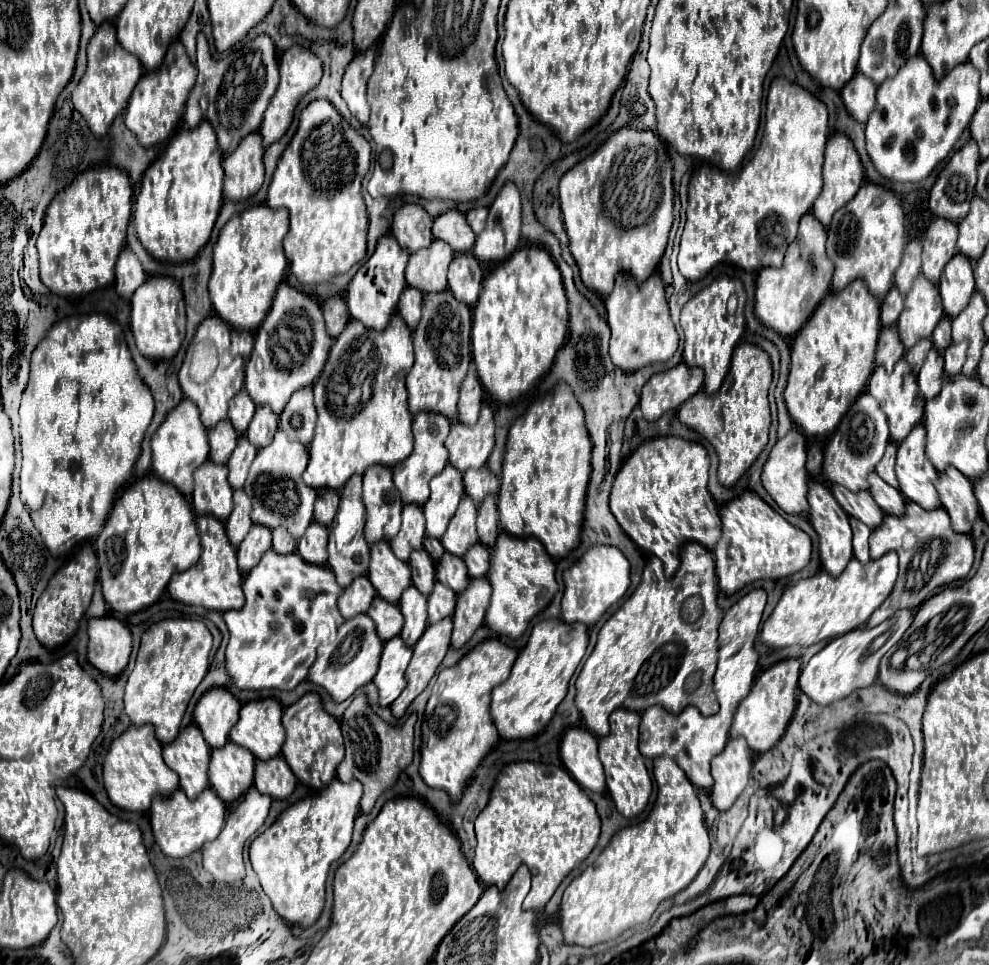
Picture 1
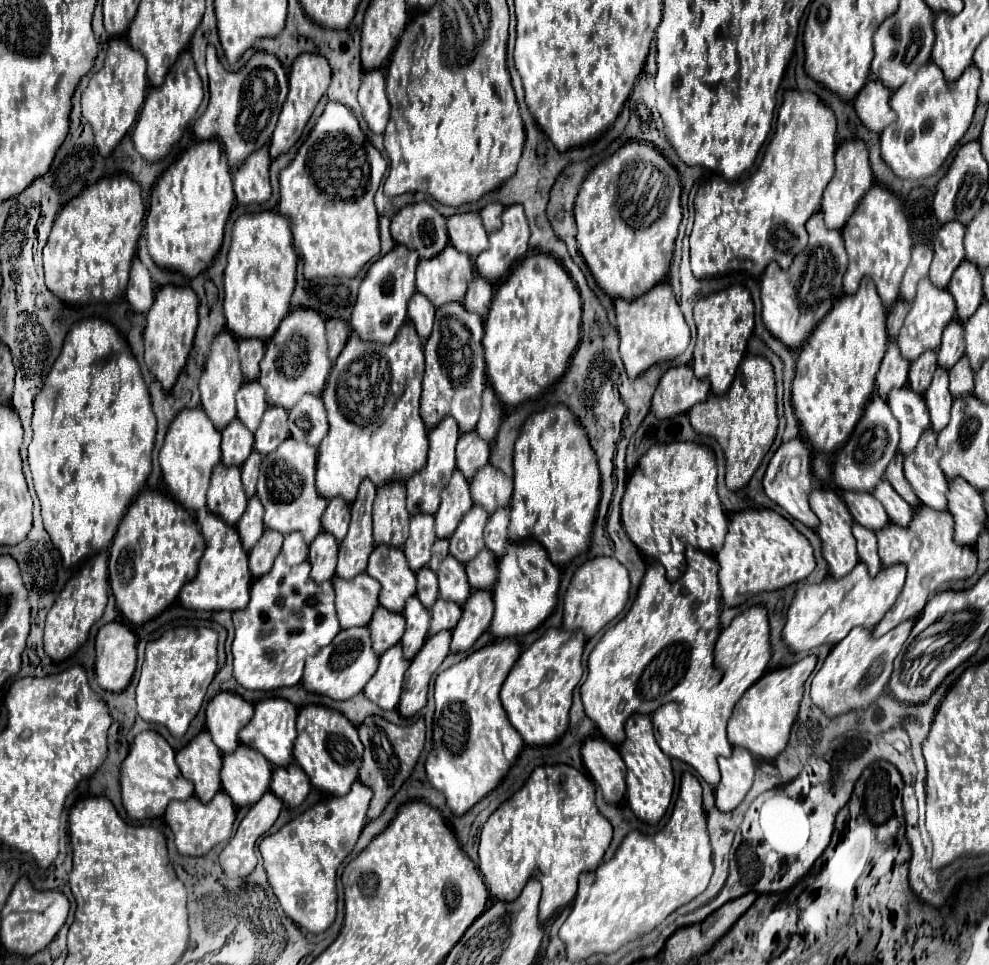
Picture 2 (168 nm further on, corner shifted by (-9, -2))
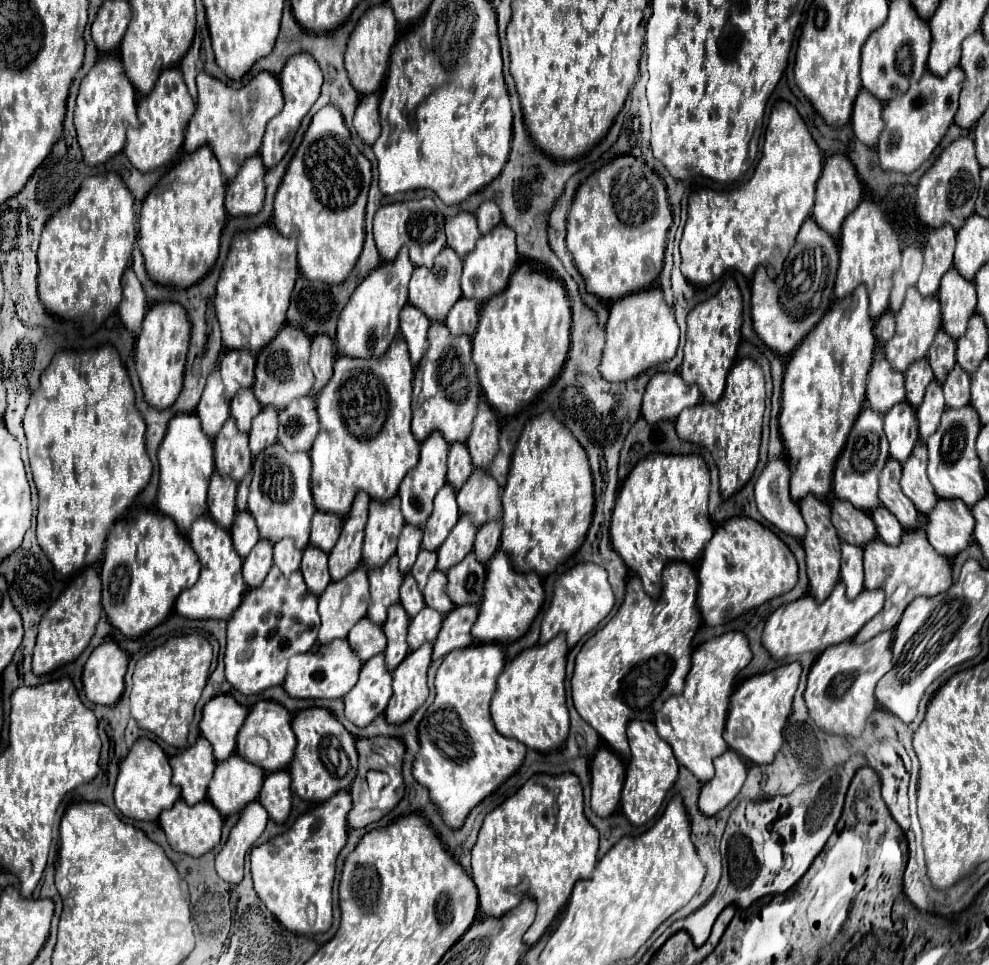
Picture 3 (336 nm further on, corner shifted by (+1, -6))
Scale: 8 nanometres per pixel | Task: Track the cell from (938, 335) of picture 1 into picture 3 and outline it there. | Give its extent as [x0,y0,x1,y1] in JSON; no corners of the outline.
[928,330,956,382]

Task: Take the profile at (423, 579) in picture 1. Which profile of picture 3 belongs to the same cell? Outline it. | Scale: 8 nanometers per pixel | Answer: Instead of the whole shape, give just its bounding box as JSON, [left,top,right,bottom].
[400,576,426,616]

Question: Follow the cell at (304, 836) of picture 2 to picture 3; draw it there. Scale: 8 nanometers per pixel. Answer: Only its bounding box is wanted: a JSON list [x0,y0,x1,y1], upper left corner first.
[252,792,352,934]

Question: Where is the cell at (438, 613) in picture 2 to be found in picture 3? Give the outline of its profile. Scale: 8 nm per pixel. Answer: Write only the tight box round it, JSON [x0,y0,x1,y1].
[408,608,444,650]

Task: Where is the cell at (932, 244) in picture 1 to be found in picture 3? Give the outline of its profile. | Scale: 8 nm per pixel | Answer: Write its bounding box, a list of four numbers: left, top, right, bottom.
[916,224,956,296]

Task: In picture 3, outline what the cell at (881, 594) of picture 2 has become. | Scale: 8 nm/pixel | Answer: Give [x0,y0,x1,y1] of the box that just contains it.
[762,582,884,660]

